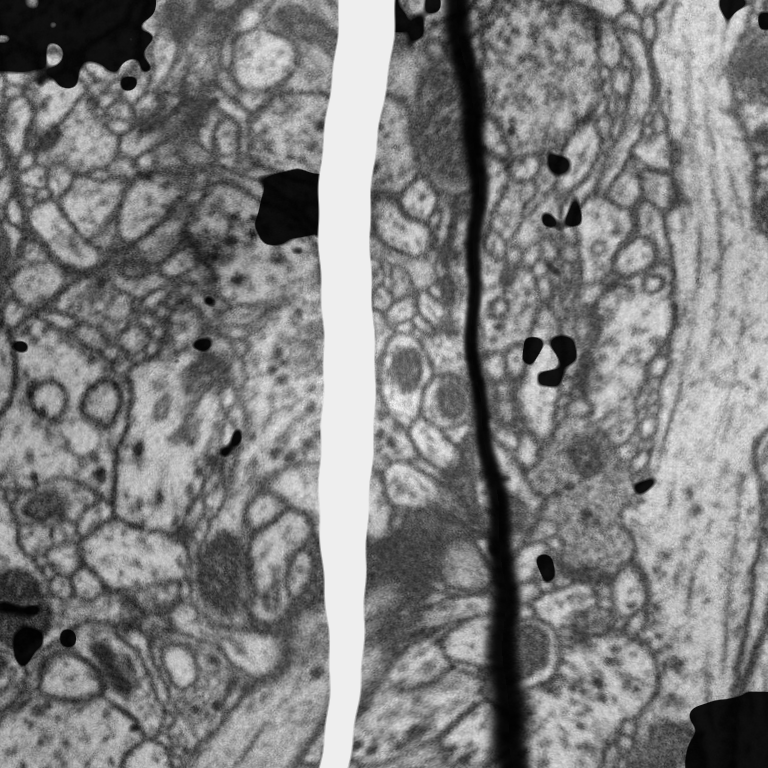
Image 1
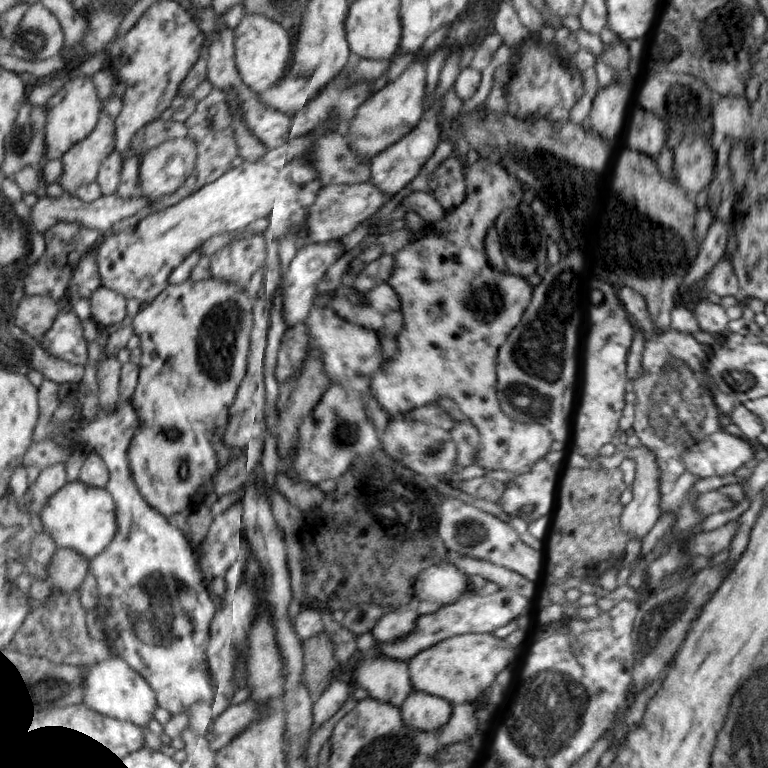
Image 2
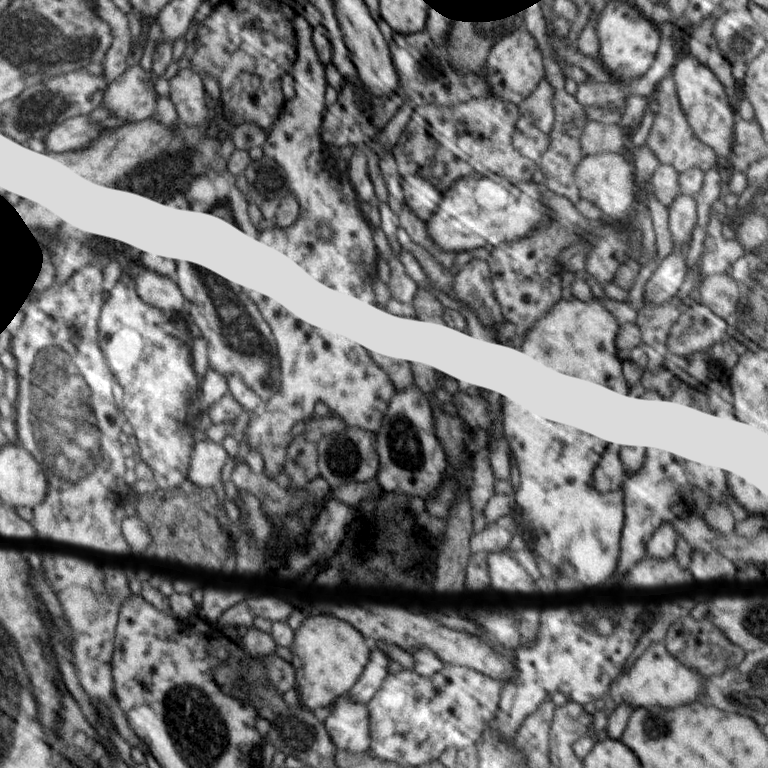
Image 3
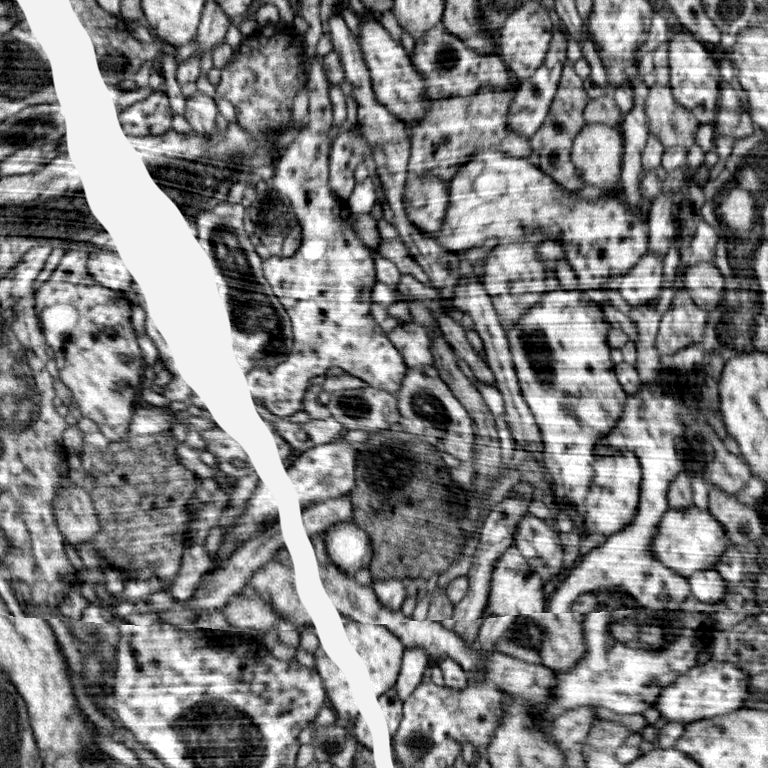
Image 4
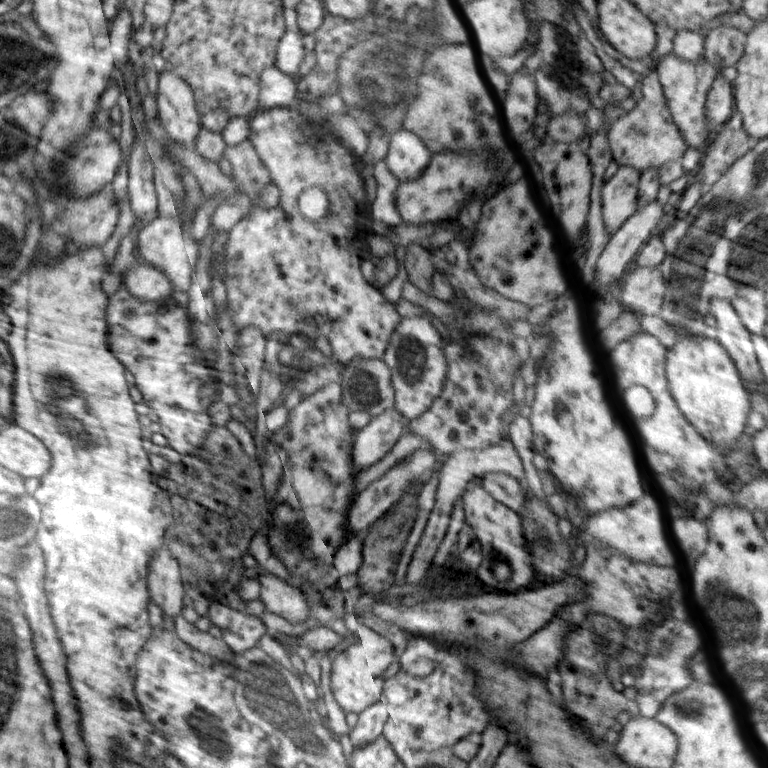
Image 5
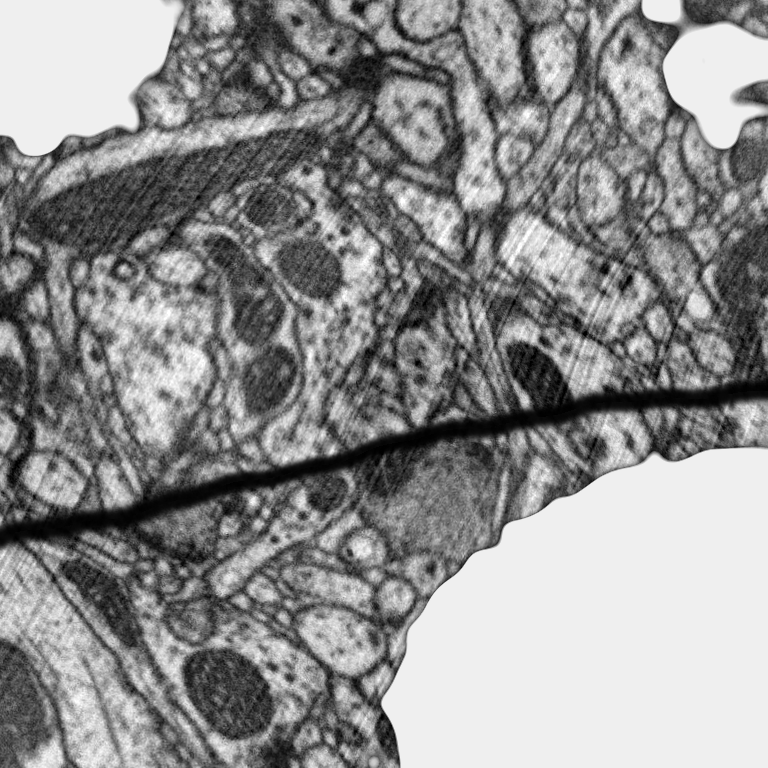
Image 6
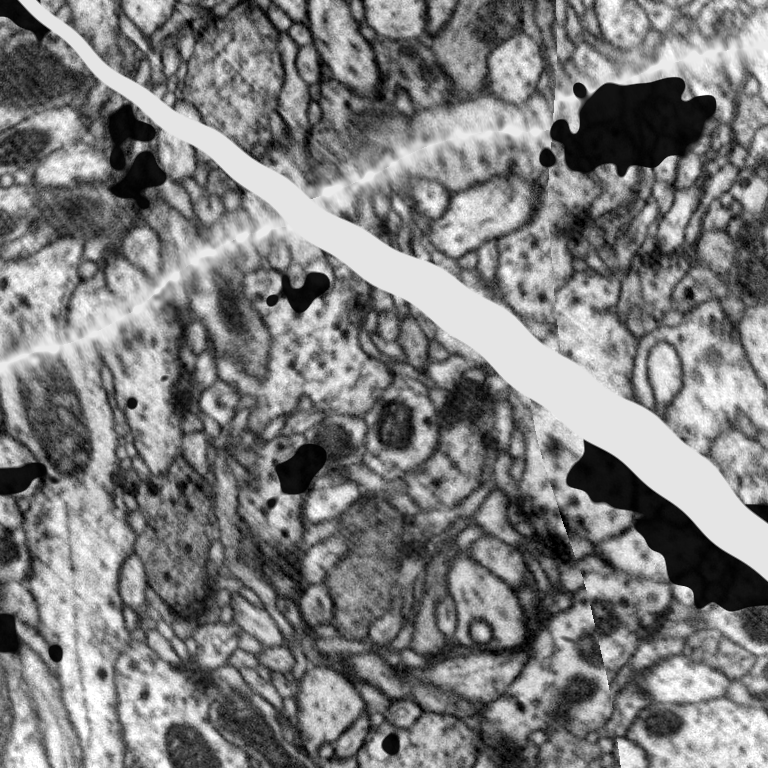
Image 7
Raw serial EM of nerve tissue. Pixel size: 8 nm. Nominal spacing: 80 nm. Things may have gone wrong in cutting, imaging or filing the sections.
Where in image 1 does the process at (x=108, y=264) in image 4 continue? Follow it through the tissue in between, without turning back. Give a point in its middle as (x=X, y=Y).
(x=635, y=257)

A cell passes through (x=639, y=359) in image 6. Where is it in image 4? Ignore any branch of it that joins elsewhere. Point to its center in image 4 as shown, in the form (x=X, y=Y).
(x=643, y=284)

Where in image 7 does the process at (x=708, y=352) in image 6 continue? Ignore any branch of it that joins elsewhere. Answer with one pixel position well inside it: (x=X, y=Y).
(x=716, y=250)

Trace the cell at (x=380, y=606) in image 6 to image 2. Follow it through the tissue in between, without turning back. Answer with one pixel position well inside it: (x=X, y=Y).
(x=397, y=624)

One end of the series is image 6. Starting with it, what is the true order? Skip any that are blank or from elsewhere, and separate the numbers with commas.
6, 2, 4, 3, 7, 5, 1

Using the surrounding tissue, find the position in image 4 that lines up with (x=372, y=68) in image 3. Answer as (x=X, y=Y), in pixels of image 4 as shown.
(x=385, y=78)

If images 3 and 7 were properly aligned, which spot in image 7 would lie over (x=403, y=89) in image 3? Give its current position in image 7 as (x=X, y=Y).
(x=401, y=100)

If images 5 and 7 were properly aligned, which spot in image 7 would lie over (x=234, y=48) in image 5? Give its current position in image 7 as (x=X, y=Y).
(x=243, y=94)

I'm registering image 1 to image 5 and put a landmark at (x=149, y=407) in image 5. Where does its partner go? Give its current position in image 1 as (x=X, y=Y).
(x=640, y=397)

